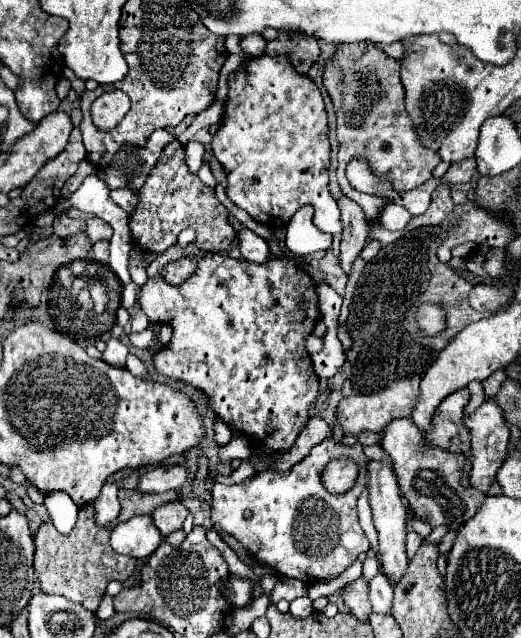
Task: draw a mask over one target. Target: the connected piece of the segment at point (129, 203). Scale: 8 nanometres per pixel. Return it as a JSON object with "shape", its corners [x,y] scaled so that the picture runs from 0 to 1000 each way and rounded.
{"shape":[[[221,296],[221,299],[213,299],[213,312],[228,321],[228,324],[236,324],[244,334],[251,334],[255,328],[259,328],[259,321],[263,321],[263,303],[251,303],[248,296]]]}

